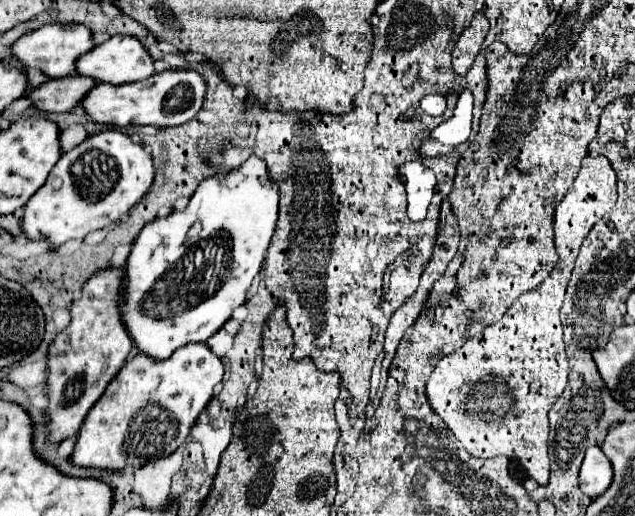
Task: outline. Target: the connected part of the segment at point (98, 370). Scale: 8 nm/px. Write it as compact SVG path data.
M103 268L83 286L79 300L73 300L69 326L59 332L47 354L47 398L45 424L47 444L61 444L79 432L87 412L101 398L107 384L133 352L133 342L121 324L119 292L123 268Z

